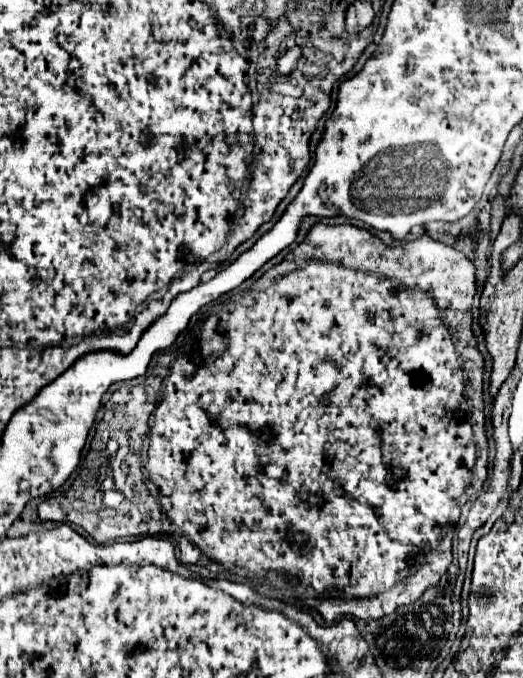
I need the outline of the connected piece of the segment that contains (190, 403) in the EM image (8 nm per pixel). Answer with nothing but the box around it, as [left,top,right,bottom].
[145,222,489,622]

